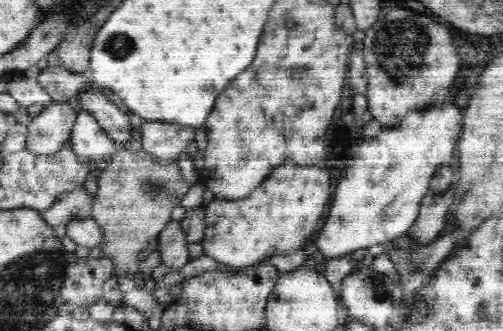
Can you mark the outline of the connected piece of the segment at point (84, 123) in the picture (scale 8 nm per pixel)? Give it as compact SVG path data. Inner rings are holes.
M79 109L77 115L77 121L69 132L69 137L79 157L98 159L103 154L112 155L118 151L117 143L109 138L109 135L86 110Z

